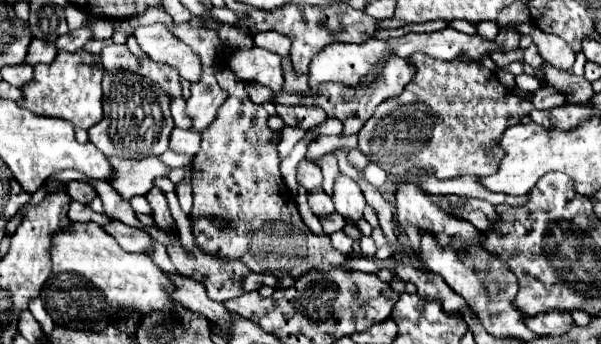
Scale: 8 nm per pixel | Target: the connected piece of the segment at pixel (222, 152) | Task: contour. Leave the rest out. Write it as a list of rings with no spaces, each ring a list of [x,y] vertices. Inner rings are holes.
[[[229,69],[217,71],[215,77],[217,83],[227,89],[229,97],[221,105],[215,121],[203,131],[201,151],[193,159],[191,217],[197,219],[193,223],[195,243],[211,255],[243,261],[251,271],[271,273],[275,277],[299,277],[315,269],[321,261],[343,265],[349,255],[339,253],[327,235],[309,233],[299,219],[295,199],[287,193],[279,173],[279,141],[273,141],[273,137],[279,139],[279,133],[267,127],[269,113],[249,101],[243,83],[237,81]],[[207,217],[223,217],[231,221],[231,229],[221,231],[211,221],[199,221]]]

